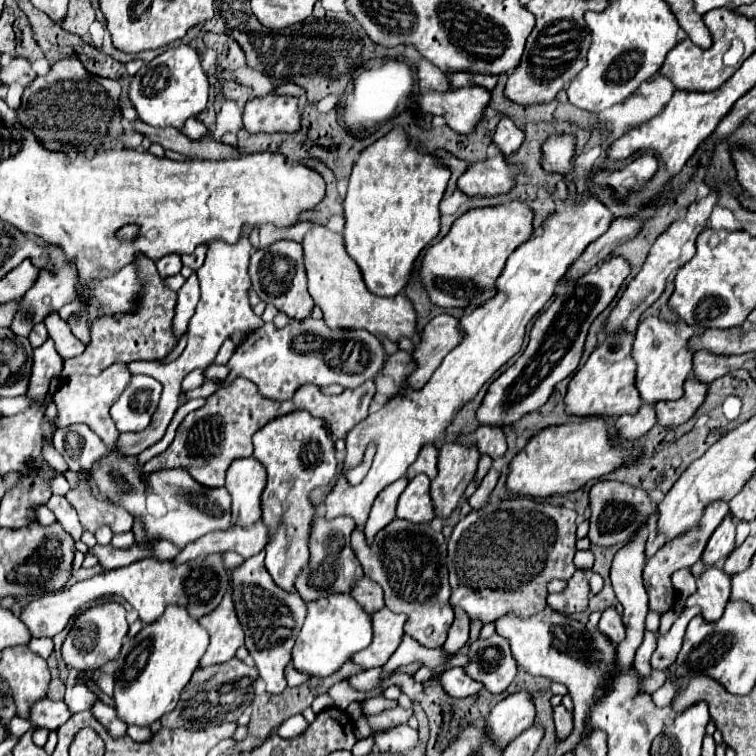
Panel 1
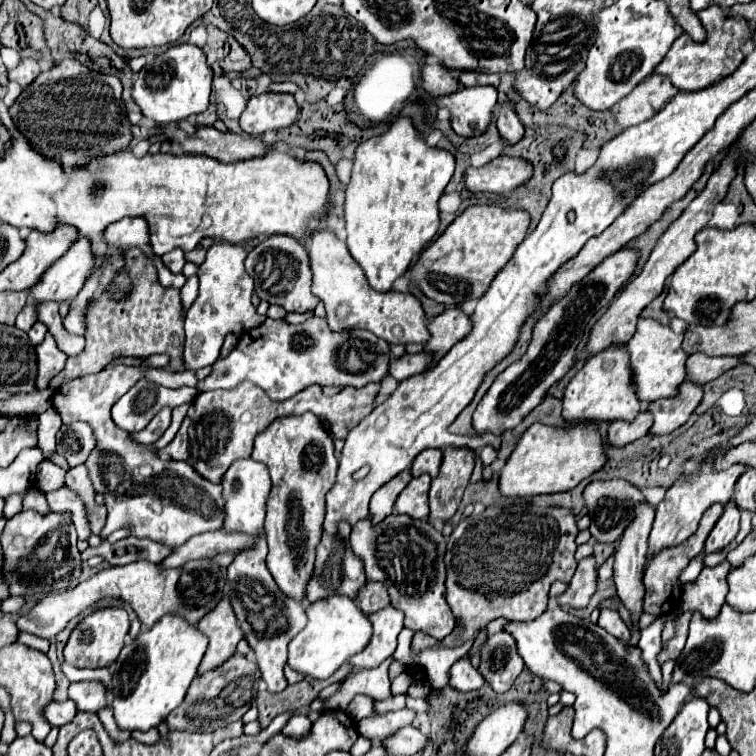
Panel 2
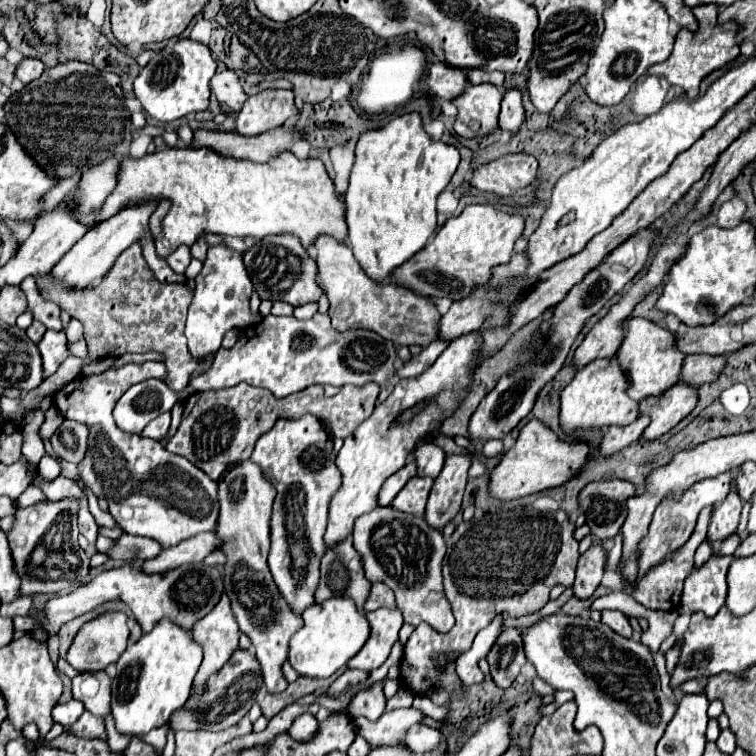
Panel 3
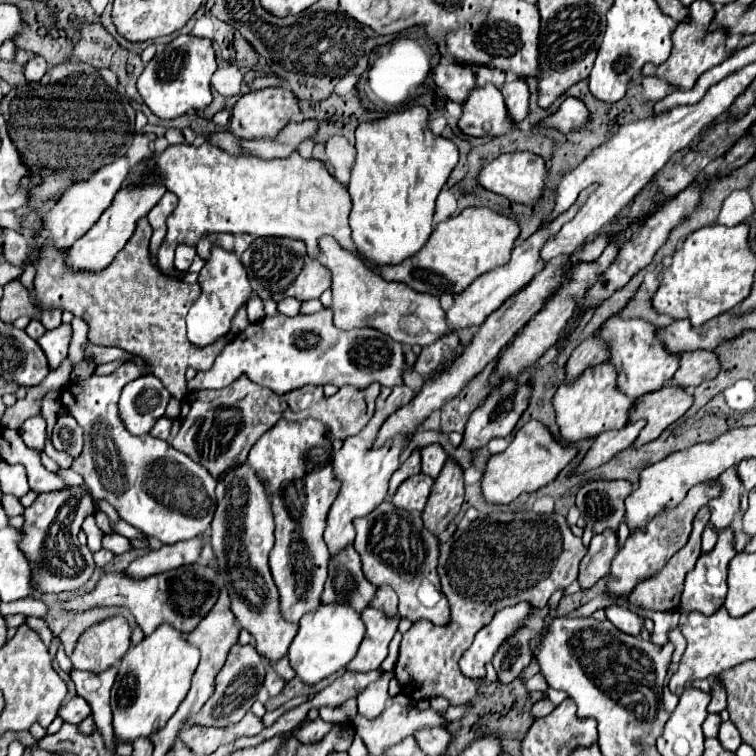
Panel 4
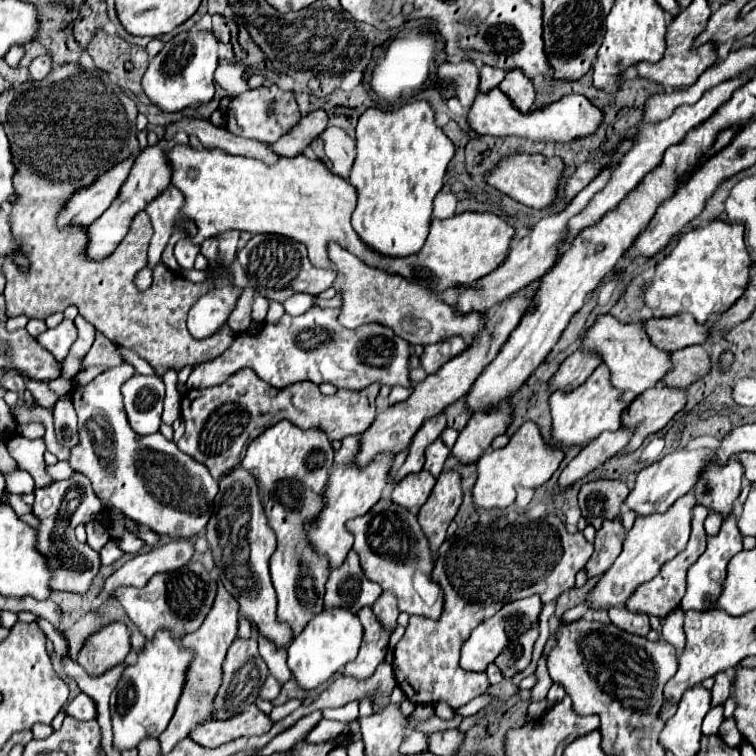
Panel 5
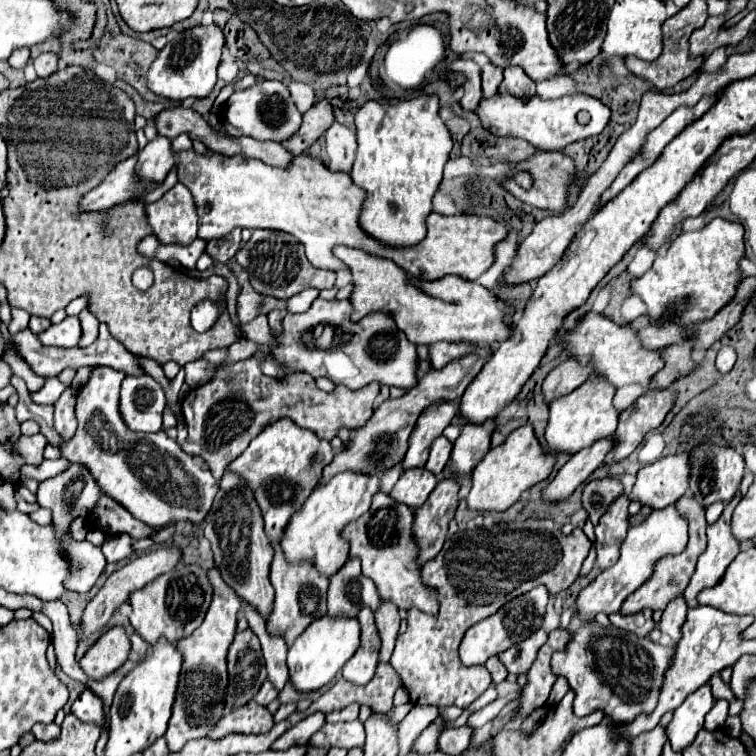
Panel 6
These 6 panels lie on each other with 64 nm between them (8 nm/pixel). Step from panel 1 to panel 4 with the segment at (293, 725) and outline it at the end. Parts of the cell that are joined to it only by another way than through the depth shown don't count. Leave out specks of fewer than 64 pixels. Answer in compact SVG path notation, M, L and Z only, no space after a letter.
M304 718L304 722L300 722L300 726L294 730L294 738L298 738L300 742L318 742L328 734L330 728L332 728L332 724L320 720L320 718L316 718L316 720Z

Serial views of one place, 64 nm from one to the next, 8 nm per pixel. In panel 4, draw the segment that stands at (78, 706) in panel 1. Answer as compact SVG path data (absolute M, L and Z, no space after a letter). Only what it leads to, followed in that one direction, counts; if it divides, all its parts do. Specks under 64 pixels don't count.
M108 668L100 674L72 670L72 680L76 684L76 694L82 696L92 710L92 716L98 724L100 734L104 736L106 746L114 752L114 736L112 736L112 714L110 714L110 688L116 680L116 670Z

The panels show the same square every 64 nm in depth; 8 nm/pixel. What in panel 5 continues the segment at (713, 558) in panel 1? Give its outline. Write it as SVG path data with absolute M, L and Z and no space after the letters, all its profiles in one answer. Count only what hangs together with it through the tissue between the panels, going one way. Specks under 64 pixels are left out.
M730 460L724 468L722 466L710 468L694 486L694 492L698 494L696 498L700 504L718 512L724 518L732 512L734 500L742 490L740 482L742 482L742 466L738 460Z

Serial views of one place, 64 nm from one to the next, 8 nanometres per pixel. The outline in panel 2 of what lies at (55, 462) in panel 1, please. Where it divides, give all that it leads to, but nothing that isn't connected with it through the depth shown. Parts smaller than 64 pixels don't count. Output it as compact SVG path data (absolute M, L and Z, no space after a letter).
M48 408L38 416L40 426L38 426L38 448L44 454L44 460L50 460L50 456L56 452L54 448L54 436L62 426L60 414L54 408Z

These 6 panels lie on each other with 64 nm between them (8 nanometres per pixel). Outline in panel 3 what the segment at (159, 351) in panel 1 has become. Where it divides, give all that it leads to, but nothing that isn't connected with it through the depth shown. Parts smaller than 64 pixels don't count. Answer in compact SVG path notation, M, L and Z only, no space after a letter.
M132 244L128 250L118 256L116 266L106 274L100 286L84 288L84 290L64 290L56 280L52 280L50 274L40 276L36 280L38 290L42 298L56 302L62 310L66 310L72 318L78 318L84 324L84 338L88 342L88 360L76 362L76 358L66 358L56 374L52 374L48 380L44 380L36 390L28 392L22 398L24 412L36 410L46 394L56 394L64 384L72 382L84 366L94 360L110 356L122 356L128 352L160 352L166 356L164 364L168 368L168 380L166 384L180 392L188 386L188 378L196 370L208 370L212 360L194 362L188 348L186 348L186 336L184 336L184 322L186 322L186 310L192 302L192 292L186 284L160 284L154 278L154 272L146 264L142 256L140 244Z

